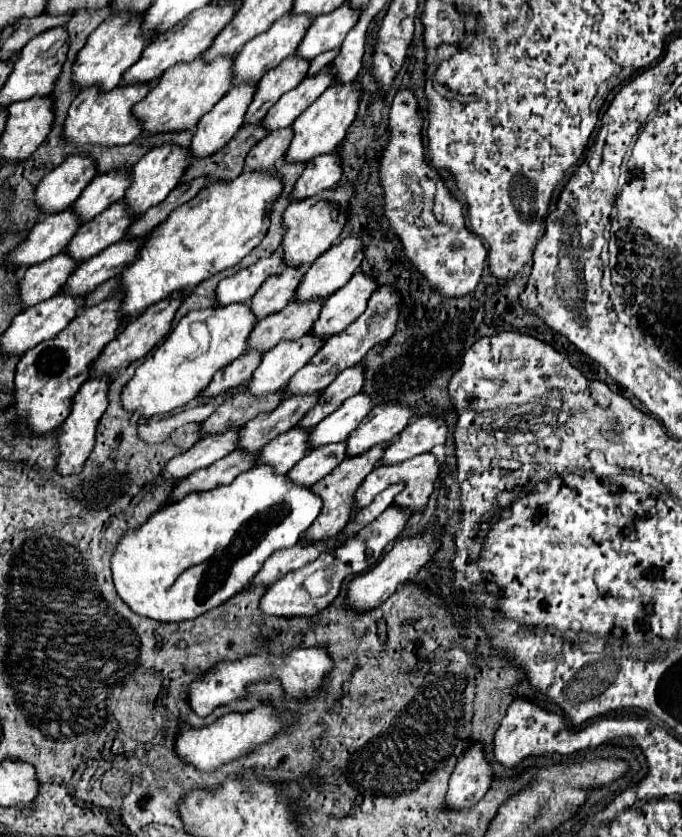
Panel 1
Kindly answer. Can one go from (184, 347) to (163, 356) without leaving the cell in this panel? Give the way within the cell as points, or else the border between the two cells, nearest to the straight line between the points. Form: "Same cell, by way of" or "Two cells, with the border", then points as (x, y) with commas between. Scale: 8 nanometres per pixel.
Same cell, by way of (173, 351)

